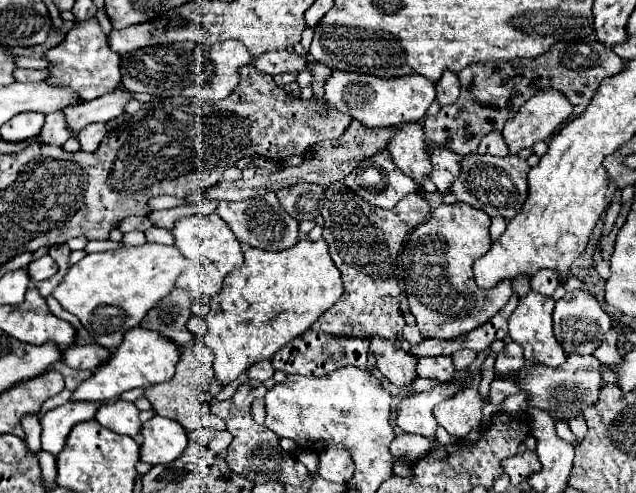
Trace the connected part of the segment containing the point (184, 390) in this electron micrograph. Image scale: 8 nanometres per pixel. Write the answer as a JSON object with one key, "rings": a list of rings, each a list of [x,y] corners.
{"rings":[[[197,340],[193,346],[189,346],[181,352],[175,376],[169,382],[147,386],[145,398],[151,402],[151,406],[157,414],[179,422],[189,432],[199,430],[199,428],[223,430],[225,422],[221,418],[213,416],[207,406],[211,402],[211,398],[221,390],[221,384],[217,384],[217,378],[213,376],[211,364],[213,364],[213,352],[203,344],[203,340]]]}

